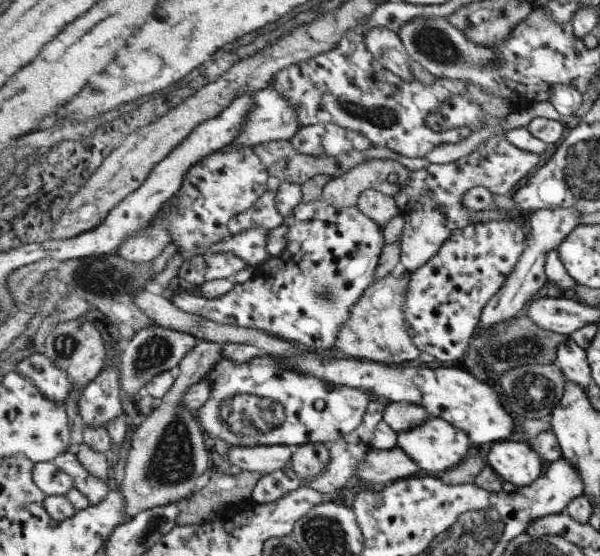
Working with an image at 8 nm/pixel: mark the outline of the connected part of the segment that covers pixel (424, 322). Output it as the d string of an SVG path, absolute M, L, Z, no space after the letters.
M507 219L474 223L461 231L453 232L452 238L447 240L437 256L433 256L422 268L411 272L412 280L409 282L411 286L408 300L405 302L405 315L408 316L413 343L421 352L436 357L443 365L459 360L467 352L471 338L480 326L484 308L507 282L527 249L528 235L525 235L524 229L519 223Z

